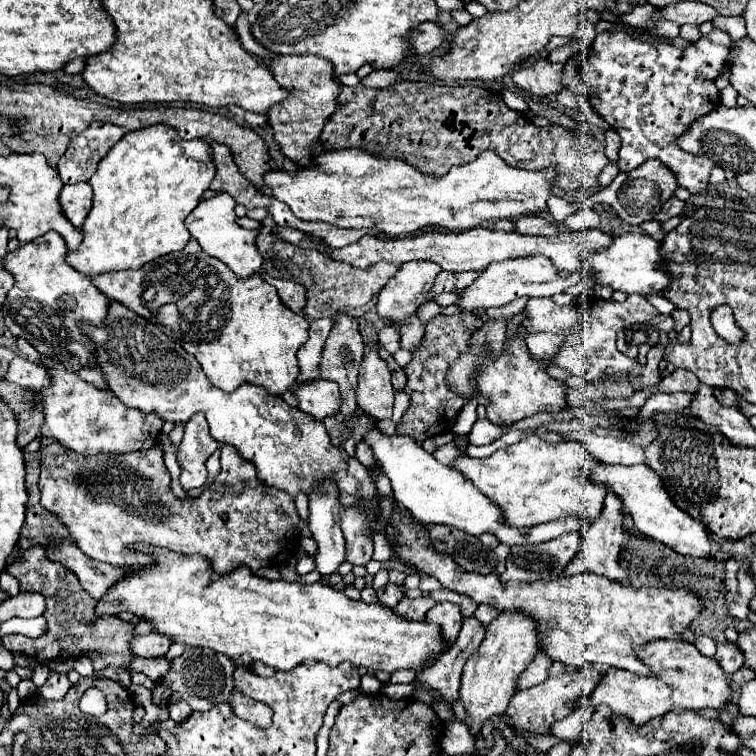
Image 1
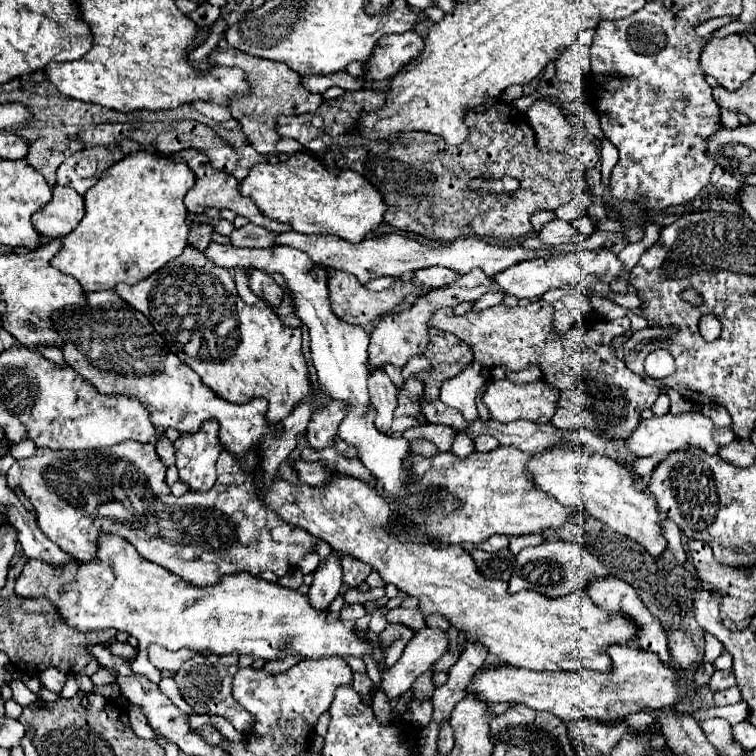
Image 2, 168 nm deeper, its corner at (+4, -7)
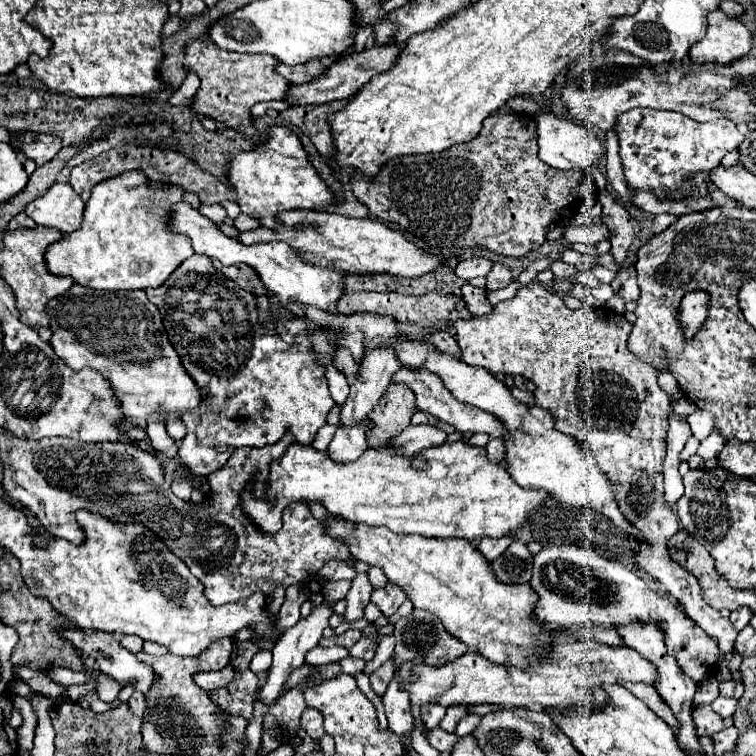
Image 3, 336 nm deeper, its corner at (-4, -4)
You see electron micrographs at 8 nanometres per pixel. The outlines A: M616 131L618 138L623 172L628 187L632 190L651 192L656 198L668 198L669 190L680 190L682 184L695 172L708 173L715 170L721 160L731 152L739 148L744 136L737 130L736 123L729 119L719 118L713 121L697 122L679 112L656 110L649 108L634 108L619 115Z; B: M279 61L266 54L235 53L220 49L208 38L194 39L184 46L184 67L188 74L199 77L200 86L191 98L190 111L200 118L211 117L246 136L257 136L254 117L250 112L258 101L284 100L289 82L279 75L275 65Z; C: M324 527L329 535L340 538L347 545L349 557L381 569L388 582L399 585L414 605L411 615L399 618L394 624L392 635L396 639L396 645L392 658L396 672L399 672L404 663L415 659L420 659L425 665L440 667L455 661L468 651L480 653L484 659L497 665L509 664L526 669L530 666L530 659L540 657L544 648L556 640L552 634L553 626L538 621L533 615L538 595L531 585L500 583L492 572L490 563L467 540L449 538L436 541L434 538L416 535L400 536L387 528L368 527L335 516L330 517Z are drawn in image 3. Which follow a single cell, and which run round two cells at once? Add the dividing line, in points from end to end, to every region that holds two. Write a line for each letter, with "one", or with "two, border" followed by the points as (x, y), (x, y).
A: one
B: one
C: two, border (414, 608), (422, 608), (430, 612), (469, 650)

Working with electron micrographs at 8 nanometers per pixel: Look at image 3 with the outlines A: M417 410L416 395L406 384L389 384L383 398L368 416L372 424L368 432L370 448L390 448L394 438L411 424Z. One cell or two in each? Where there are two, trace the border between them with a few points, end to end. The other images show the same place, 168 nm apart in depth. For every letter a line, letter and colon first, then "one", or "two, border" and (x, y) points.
A: one

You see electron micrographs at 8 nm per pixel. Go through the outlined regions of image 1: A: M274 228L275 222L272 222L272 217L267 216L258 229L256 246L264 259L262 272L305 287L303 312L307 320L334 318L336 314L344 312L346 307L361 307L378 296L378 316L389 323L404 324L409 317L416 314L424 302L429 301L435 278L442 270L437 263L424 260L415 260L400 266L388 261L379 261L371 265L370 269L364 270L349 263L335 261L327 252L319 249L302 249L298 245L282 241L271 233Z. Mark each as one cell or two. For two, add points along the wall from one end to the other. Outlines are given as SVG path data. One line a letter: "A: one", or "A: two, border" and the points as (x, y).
A: two, border (399, 266), (393, 276), (379, 291), (378, 295)

